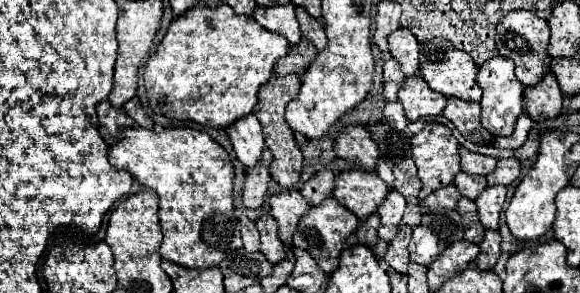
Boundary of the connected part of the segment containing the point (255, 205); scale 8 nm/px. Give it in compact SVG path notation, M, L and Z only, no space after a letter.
M266 149L262 153L260 165L246 171L246 183L244 183L242 199L244 199L244 205L248 209L262 209L264 199L268 195L268 183L272 181L270 165L272 165L272 153Z

